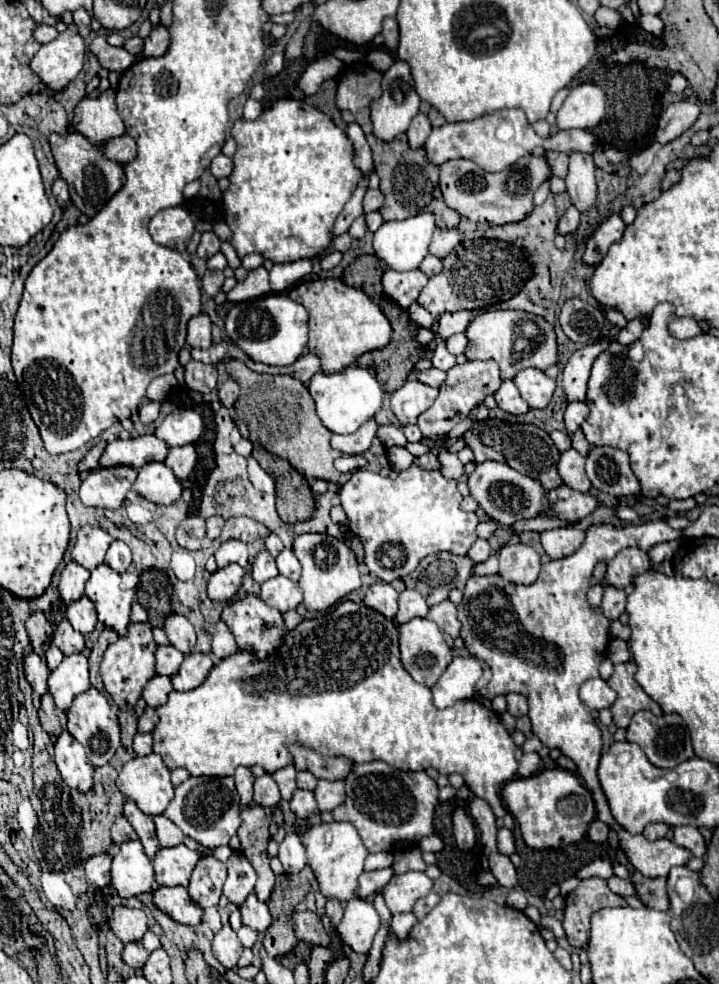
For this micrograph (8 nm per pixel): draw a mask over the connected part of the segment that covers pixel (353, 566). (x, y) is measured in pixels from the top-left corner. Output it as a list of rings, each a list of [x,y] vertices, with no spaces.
[[[302,533],[294,537],[292,549],[302,565],[302,575],[298,585],[304,593],[302,605],[308,611],[325,611],[328,607],[336,605],[348,593],[360,589],[358,561],[344,541],[324,533]]]

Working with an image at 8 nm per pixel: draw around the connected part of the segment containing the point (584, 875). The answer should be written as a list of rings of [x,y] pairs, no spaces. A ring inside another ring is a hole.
[[[596,859],[596,861],[592,861],[590,865],[586,865],[586,867],[582,867],[580,871],[578,871],[578,877],[580,879],[588,879],[588,877],[600,877],[600,879],[608,879],[608,877],[612,877],[612,865],[608,863],[608,859]]]

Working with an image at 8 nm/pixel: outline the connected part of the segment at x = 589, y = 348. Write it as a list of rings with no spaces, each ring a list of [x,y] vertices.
[[[614,327],[608,333],[606,341],[586,345],[586,347],[574,351],[574,355],[568,359],[568,363],[562,371],[562,389],[564,389],[564,395],[568,401],[584,401],[586,399],[586,383],[588,383],[588,375],[590,375],[594,357],[598,357],[598,353],[602,353],[602,349],[606,349],[608,341],[616,333],[618,333],[618,327]]]

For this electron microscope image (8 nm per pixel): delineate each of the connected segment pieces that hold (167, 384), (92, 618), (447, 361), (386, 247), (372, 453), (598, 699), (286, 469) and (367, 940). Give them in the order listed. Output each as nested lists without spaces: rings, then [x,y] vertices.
[[[168,373],[168,375],[162,375],[162,377],[156,377],[150,385],[148,385],[148,389],[146,389],[146,397],[150,397],[152,401],[164,401],[166,397],[168,397],[168,391],[172,389],[172,387],[176,387],[178,385],[178,381],[176,381],[176,377],[172,375],[172,373]]]
[[[86,595],[68,605],[66,617],[72,623],[72,627],[78,629],[84,635],[92,633],[94,627],[96,627],[96,621],[98,621],[96,619],[96,607],[94,607],[94,603]]]
[[[438,333],[434,335],[434,339],[436,339],[438,347],[436,347],[436,351],[434,351],[432,359],[430,359],[430,361],[432,361],[432,367],[442,369],[442,371],[448,371],[450,367],[454,367],[454,365],[456,365],[456,357],[448,353],[448,349],[444,347],[444,339],[442,339]]]
[[[420,213],[404,221],[388,221],[374,233],[376,257],[394,271],[416,269],[428,255],[434,229],[432,213]]]
[[[378,439],[374,441],[374,447],[364,453],[364,457],[368,459],[366,469],[376,471],[378,475],[388,475],[390,473],[390,463],[388,463],[388,457],[386,457],[386,447]]]
[[[600,677],[586,681],[586,683],[582,685],[582,689],[580,689],[580,697],[582,697],[582,701],[584,701],[590,709],[596,709],[596,711],[610,707],[610,705],[616,701],[616,693],[614,693],[614,691],[610,689],[610,685],[608,685],[604,679],[600,679]]]
[[[254,447],[252,457],[260,463],[260,467],[274,479],[276,483],[276,511],[284,523],[306,521],[314,511],[314,497],[306,483],[306,479],[286,461],[280,459],[264,447]]]
[[[364,899],[348,901],[344,909],[344,919],[336,927],[340,939],[352,947],[356,953],[368,953],[372,947],[372,939],[380,929],[380,915],[374,905]]]

